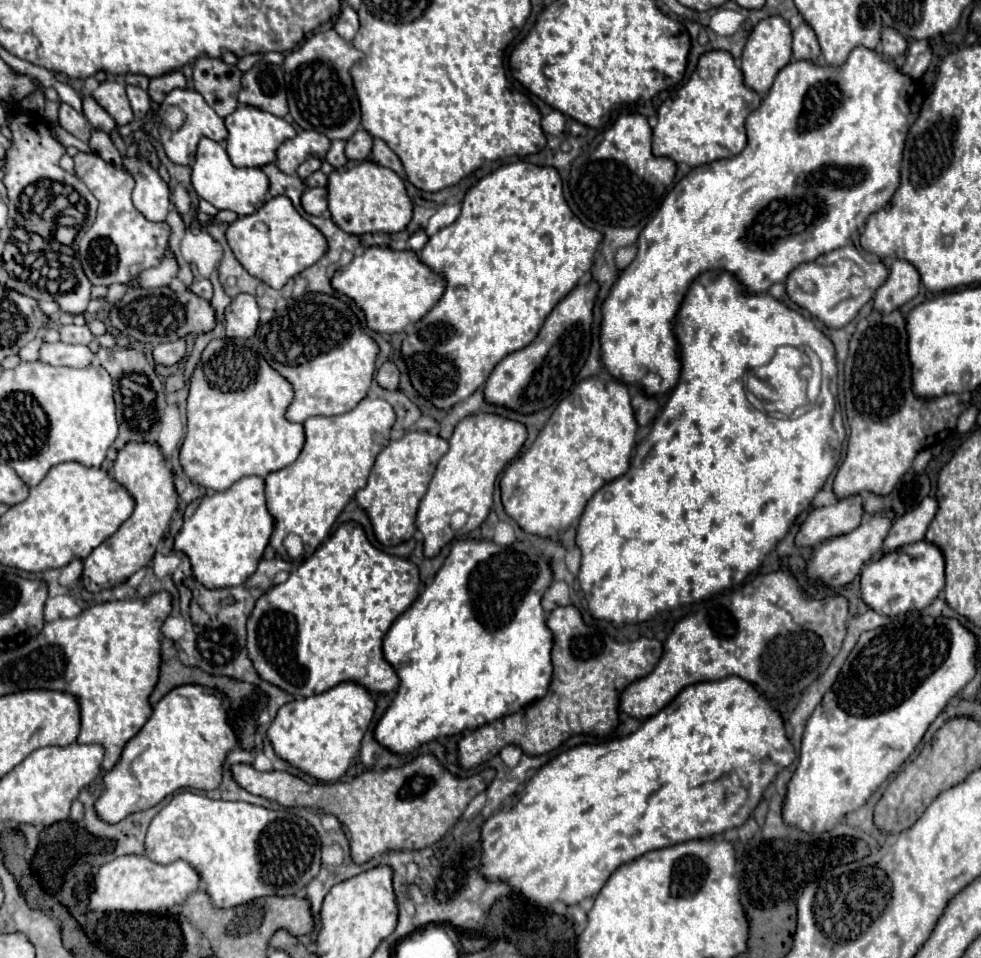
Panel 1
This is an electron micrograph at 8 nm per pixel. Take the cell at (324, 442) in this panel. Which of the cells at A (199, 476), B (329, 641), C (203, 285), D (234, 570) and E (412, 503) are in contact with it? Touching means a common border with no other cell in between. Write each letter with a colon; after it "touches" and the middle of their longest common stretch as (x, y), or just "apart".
A: touches (295, 458)
B: touches (319, 546)
C: apart
D: touches (269, 513)
E: touches (371, 468)

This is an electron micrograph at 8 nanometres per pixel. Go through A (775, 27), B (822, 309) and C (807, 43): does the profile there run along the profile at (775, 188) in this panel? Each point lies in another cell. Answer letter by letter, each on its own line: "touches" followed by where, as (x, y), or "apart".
A: touches (774, 78)
B: touches (815, 259)
C: touches (808, 59)

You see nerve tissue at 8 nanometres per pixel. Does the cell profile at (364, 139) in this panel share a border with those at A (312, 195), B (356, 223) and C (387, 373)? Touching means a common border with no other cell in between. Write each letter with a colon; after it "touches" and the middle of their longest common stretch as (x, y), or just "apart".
A: apart
B: touches (358, 159)
C: apart

